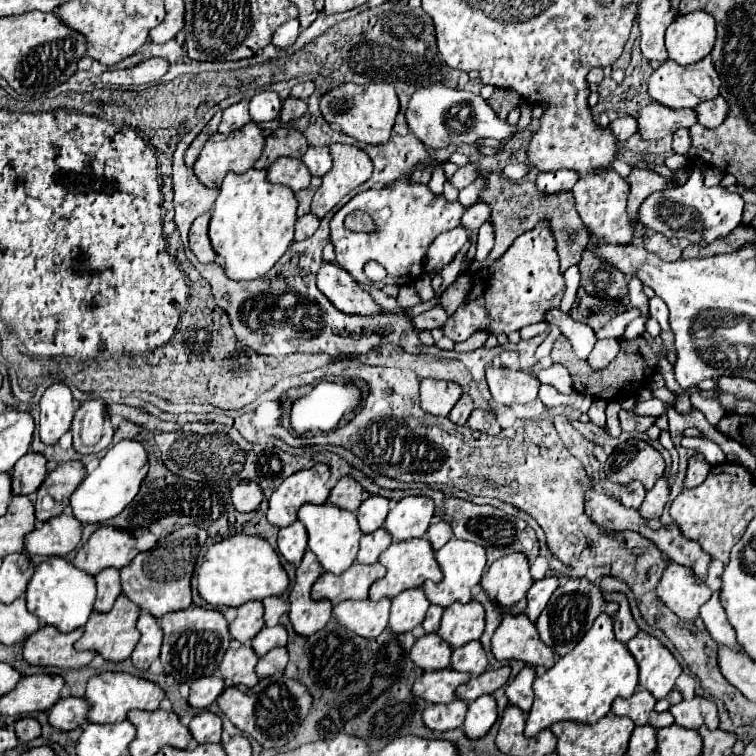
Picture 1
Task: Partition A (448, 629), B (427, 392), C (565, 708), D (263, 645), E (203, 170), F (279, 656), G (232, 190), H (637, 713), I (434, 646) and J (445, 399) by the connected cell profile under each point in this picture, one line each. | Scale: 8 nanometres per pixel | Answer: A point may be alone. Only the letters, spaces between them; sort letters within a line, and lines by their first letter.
A
B J
C
D
E
F
G
H
I

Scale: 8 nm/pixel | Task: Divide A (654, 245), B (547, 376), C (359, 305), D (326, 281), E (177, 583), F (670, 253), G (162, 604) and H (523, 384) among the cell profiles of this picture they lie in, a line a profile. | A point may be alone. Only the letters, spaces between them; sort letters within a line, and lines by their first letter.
A F
B
C D
E G
H

